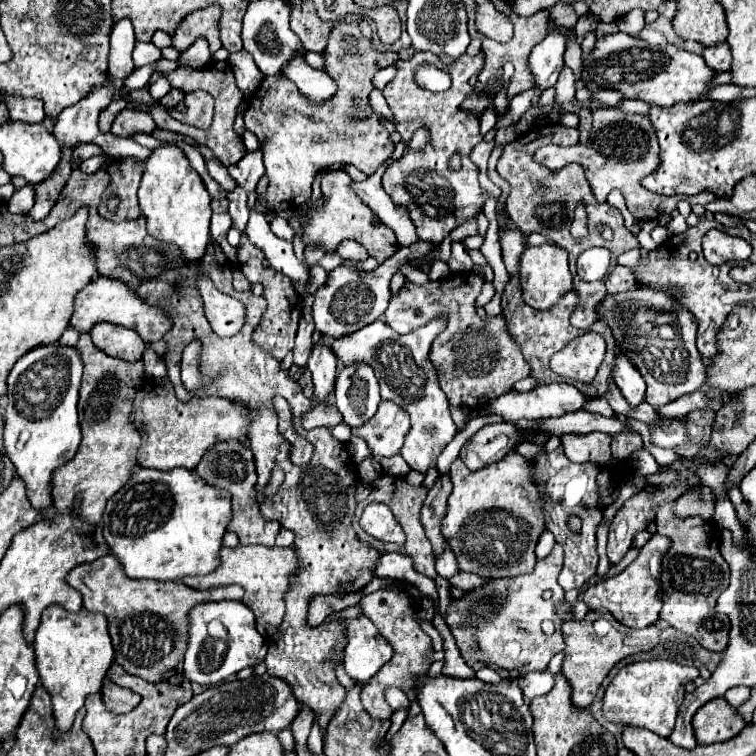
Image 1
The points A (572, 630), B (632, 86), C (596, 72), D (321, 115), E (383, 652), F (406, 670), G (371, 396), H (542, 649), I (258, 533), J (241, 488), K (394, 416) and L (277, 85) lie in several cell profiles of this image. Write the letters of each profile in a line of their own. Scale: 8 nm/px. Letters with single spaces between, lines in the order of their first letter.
A
B C
D L
E
F
G
H
I J
K

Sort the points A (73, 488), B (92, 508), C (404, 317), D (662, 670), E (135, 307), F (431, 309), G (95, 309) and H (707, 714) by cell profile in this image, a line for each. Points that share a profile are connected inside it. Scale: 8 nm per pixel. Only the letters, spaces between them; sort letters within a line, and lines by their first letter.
A B
C F
D
E G
H

